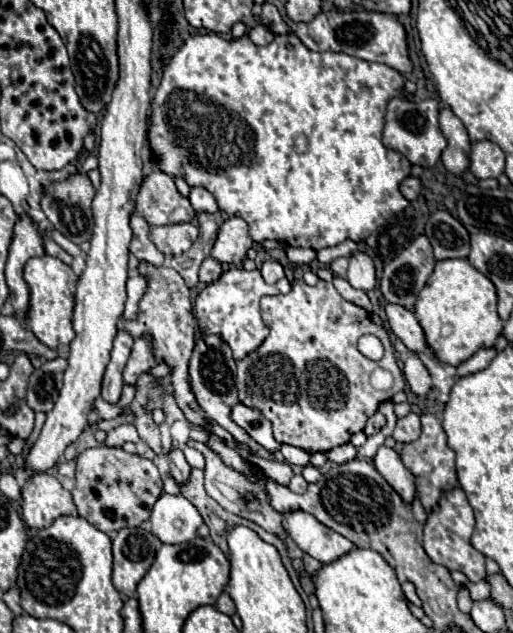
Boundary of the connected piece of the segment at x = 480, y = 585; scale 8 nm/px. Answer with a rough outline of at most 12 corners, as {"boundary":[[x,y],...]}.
{"boundary":[[488,580],[468,582],[472,600],[492,600]]}

